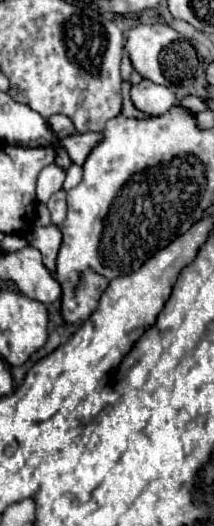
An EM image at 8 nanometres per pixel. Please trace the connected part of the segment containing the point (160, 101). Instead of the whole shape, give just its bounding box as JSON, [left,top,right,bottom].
[132,80,176,116]

